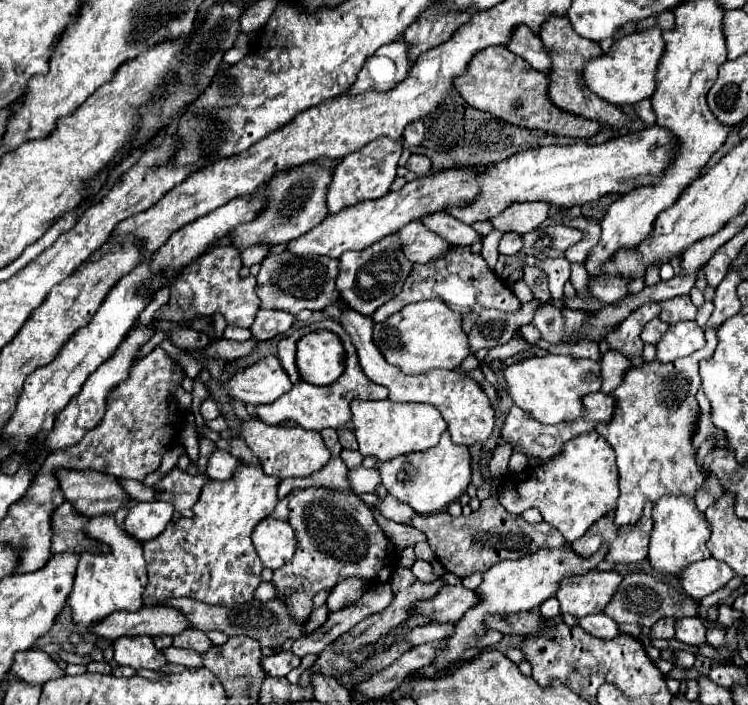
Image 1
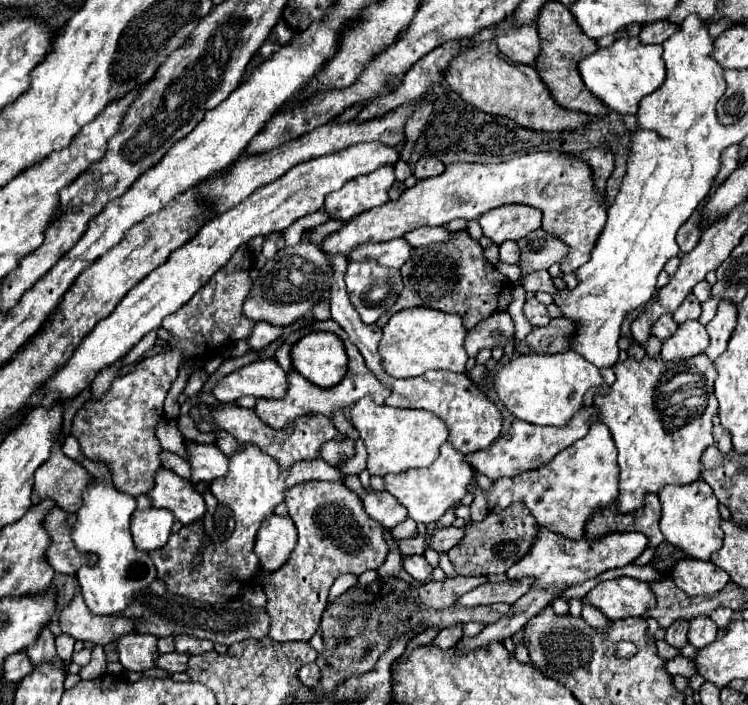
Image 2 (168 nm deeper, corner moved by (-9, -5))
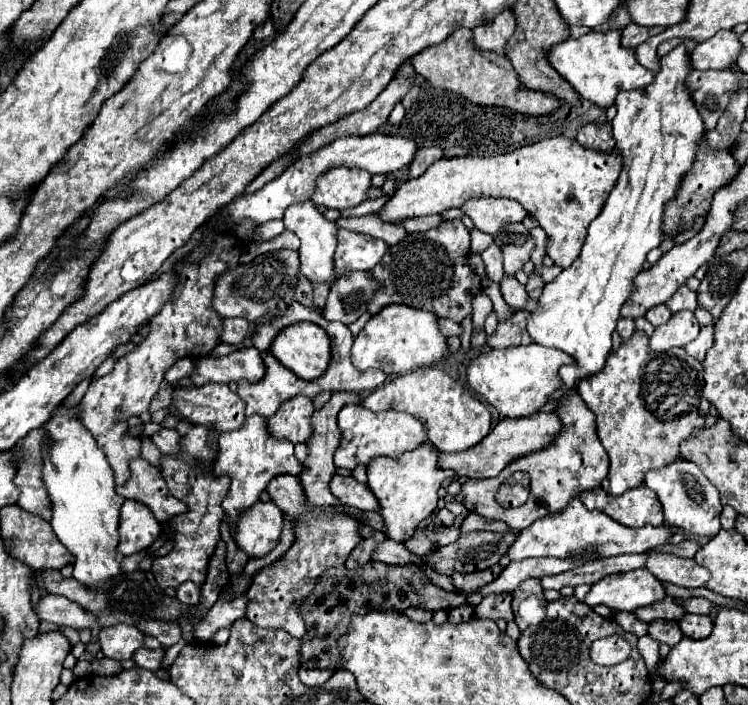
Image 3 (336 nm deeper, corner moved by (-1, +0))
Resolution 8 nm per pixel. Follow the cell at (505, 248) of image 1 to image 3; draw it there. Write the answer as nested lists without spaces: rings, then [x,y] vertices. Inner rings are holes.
[[[490,245],[486,251],[482,251],[482,261],[486,265],[486,273],[492,281],[500,281],[504,277],[504,271],[502,271],[502,251],[496,247],[496,245]]]

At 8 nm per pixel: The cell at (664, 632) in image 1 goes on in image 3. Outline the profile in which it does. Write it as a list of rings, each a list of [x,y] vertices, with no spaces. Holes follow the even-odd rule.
[[[656,619],[648,623],[648,635],[660,643],[666,643],[670,647],[674,647],[684,635],[678,627],[676,621],[664,621],[664,619]]]

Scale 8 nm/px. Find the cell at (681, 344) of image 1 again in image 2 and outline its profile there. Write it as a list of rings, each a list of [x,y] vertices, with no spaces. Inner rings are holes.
[[[698,320],[684,322],[678,326],[678,330],[664,340],[662,344],[662,360],[688,360],[692,356],[698,356],[708,346],[708,332]]]

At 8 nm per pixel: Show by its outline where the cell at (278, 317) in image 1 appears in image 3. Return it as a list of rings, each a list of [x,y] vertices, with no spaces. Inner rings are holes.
[[[224,319],[222,321],[220,341],[222,343],[234,343],[234,345],[238,345],[240,341],[246,339],[248,329],[250,329],[250,321],[246,321],[246,319]]]

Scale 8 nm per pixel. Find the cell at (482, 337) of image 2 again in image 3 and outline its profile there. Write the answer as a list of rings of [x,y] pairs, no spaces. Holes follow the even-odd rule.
[[[438,319],[438,329],[442,331],[444,337],[452,337],[452,335],[462,335],[462,327],[458,323],[454,323],[452,319]]]

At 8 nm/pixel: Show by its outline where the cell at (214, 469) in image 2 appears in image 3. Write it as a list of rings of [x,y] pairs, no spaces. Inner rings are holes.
[[[160,429],[158,433],[154,433],[150,437],[154,441],[154,445],[166,455],[176,455],[180,451],[180,435],[176,429]]]

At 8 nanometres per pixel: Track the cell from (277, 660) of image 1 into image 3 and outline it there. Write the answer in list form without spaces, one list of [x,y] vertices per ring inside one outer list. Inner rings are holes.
[[[300,667],[300,681],[308,687],[322,687],[330,677],[334,675],[334,669],[304,669]]]

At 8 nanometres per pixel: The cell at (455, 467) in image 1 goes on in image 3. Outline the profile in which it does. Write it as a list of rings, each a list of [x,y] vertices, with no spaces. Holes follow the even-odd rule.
[[[428,443],[404,453],[400,459],[372,459],[368,463],[368,487],[378,497],[380,515],[386,527],[386,539],[392,539],[396,543],[408,541],[414,535],[416,527],[436,511],[438,489],[448,477],[454,477],[454,473],[438,467],[438,451]]]

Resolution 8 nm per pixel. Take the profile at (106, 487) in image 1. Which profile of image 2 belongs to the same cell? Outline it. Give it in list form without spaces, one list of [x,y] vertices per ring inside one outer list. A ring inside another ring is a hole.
[[[56,442],[50,458],[36,470],[34,490],[40,498],[52,498],[62,510],[68,512],[68,522],[74,524],[78,508],[82,506],[82,492],[90,486],[90,472],[76,460],[64,456]]]

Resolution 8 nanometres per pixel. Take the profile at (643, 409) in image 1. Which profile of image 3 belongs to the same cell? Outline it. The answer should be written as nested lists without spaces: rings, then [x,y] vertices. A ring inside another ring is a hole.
[[[638,329],[632,333],[628,341],[622,341],[618,351],[610,351],[606,365],[598,375],[578,383],[578,393],[588,405],[588,409],[596,415],[596,433],[610,457],[608,479],[612,495],[622,495],[626,489],[642,485],[644,473],[648,469],[670,465],[680,457],[680,441],[688,439],[696,427],[704,427],[704,415],[710,411],[710,403],[702,397],[702,387],[702,363],[692,359],[684,349],[670,349],[668,353],[654,355],[654,351],[648,345],[646,333]],[[652,361],[660,361],[658,371],[650,367]]]

